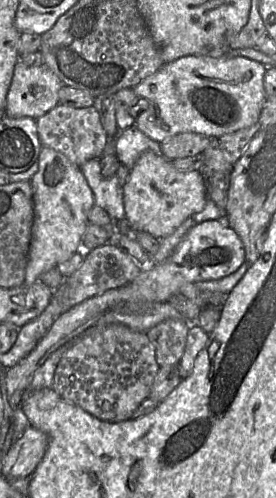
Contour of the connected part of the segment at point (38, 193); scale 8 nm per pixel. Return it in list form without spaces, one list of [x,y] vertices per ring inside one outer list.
[[[42,146],[39,169],[31,179],[34,220],[24,284],[31,285],[44,272],[68,260],[82,250],[82,238],[89,223],[88,213],[94,205],[94,195],[81,168],[62,153]]]

